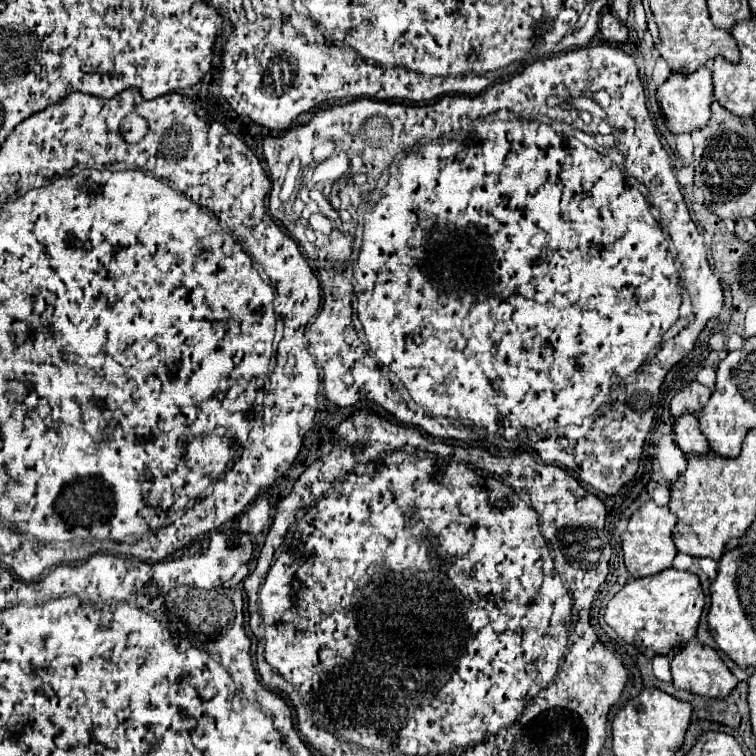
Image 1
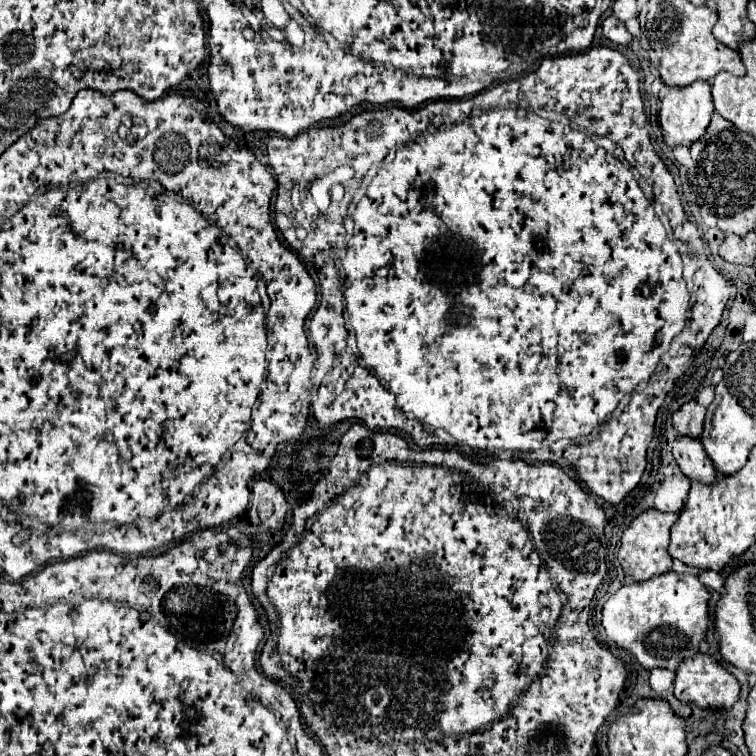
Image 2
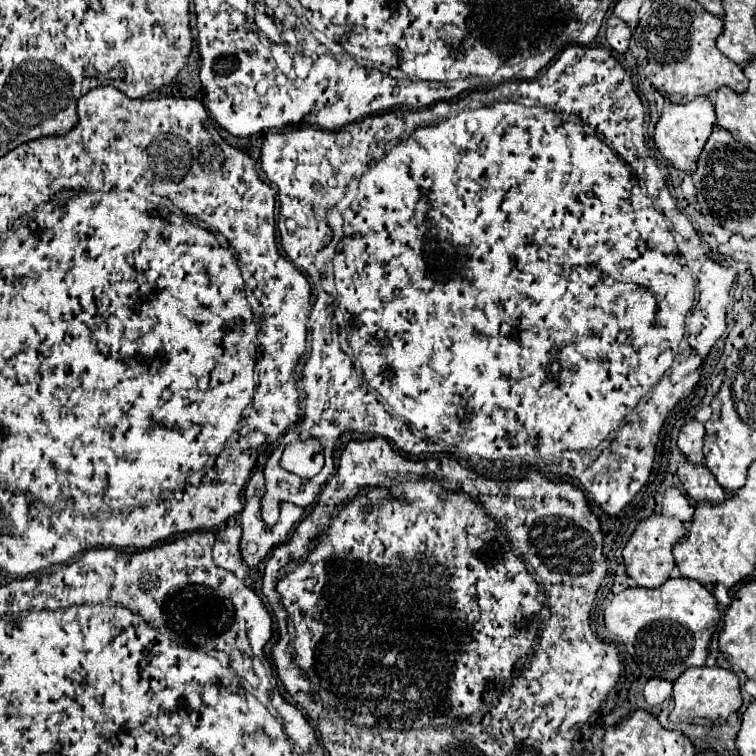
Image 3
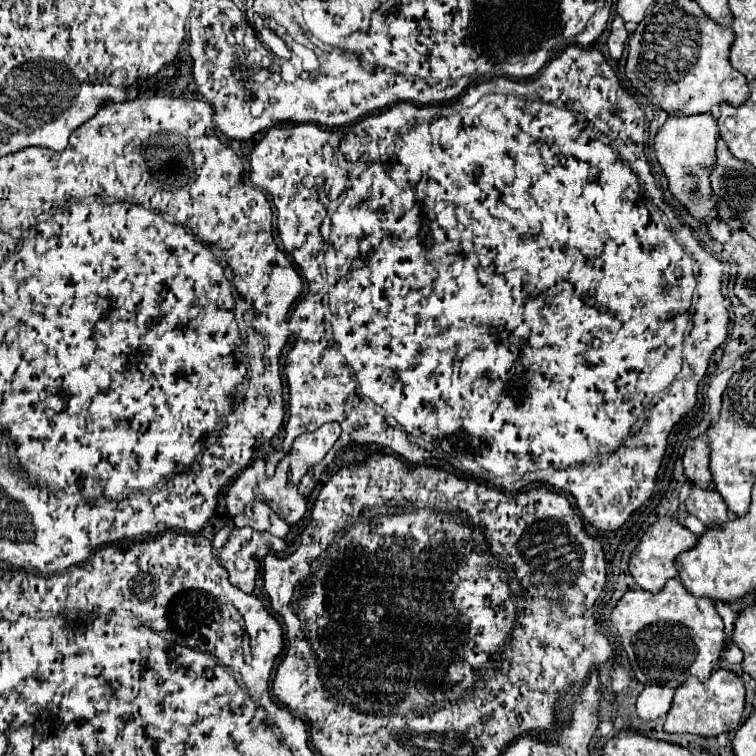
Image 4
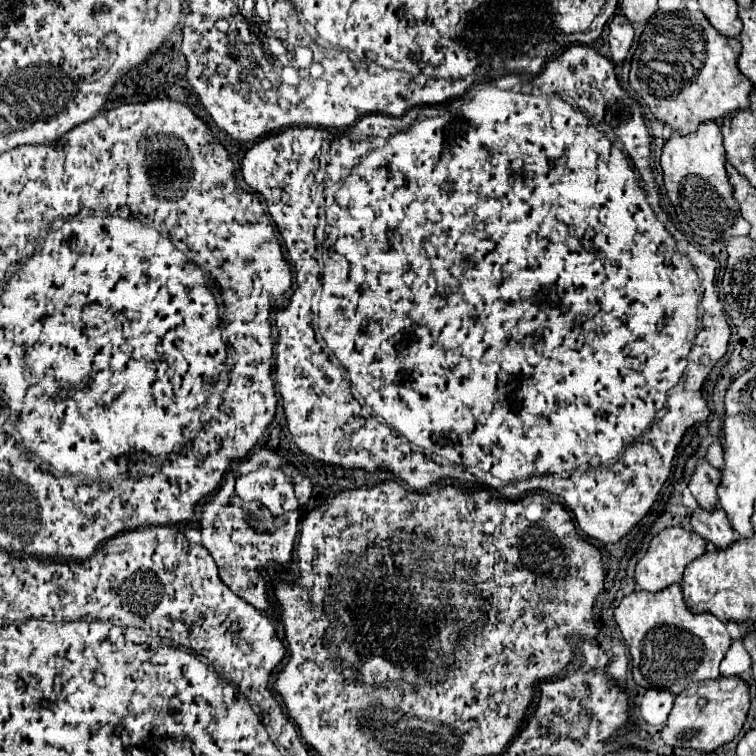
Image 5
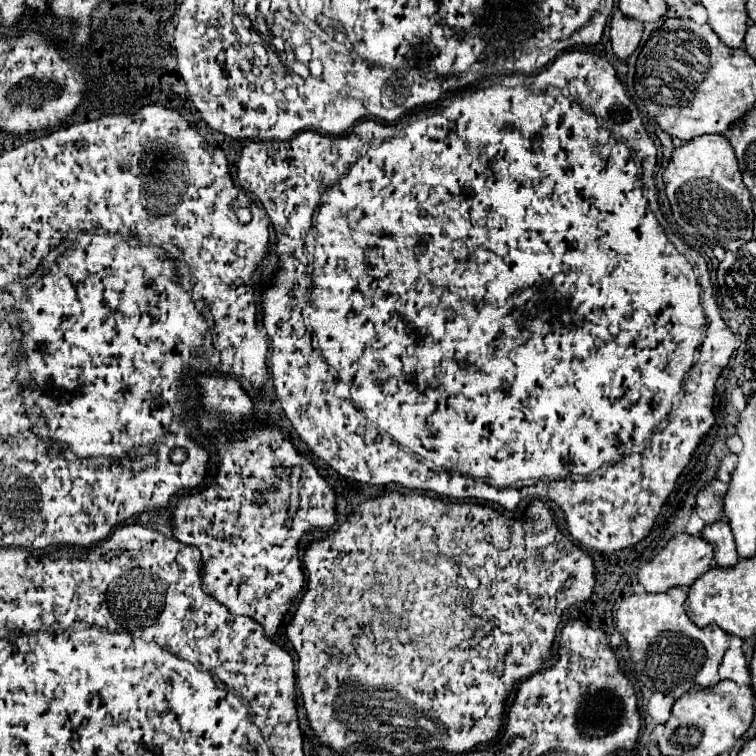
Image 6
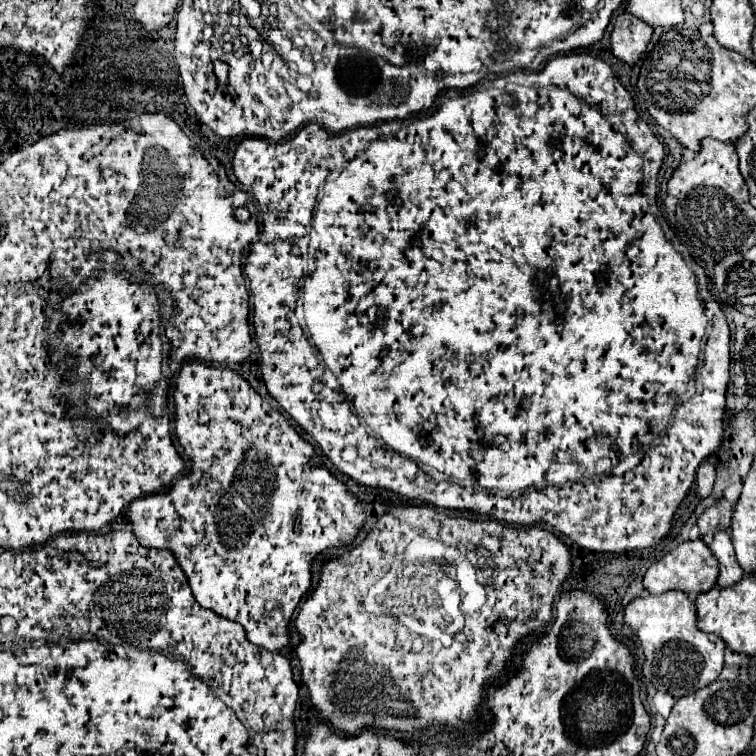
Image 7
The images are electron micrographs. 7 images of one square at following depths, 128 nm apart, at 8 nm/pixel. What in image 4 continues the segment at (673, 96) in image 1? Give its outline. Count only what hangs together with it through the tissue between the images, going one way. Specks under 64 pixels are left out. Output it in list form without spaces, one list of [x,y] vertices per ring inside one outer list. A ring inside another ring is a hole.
[[[694,114],[694,116],[668,116],[664,126],[654,138],[656,158],[668,176],[670,192],[680,200],[682,206],[688,208],[698,220],[708,224],[716,218],[716,202],[712,200],[712,190],[708,184],[708,170],[712,170],[714,148],[718,140],[718,124],[712,114]]]

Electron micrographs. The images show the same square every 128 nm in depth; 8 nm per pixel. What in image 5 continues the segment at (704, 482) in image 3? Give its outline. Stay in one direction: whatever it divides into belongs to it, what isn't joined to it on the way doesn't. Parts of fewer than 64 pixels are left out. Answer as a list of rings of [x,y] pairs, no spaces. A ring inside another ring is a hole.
[[[698,506],[692,512],[690,522],[692,522],[694,532],[700,534],[702,538],[710,540],[716,548],[726,548],[730,542],[734,542],[732,524],[730,524],[730,520],[722,508],[704,510]]]

